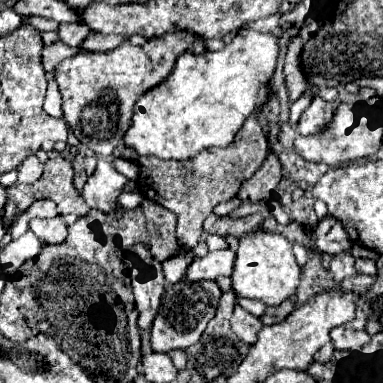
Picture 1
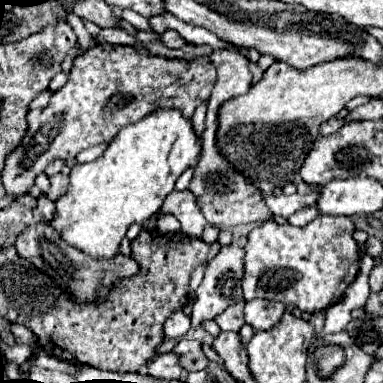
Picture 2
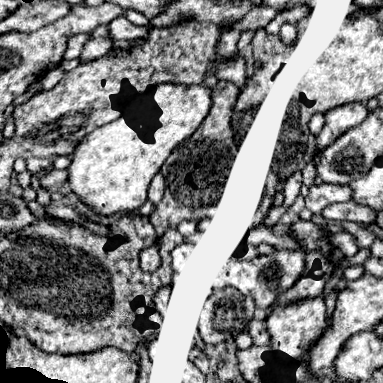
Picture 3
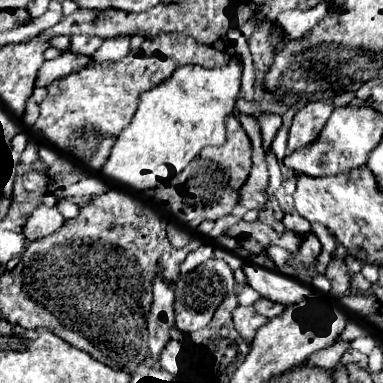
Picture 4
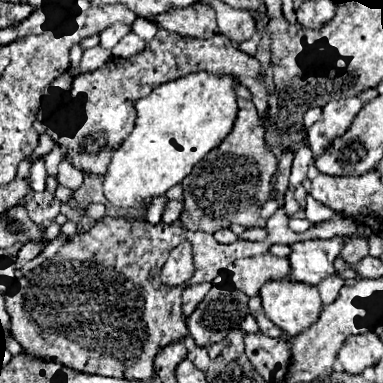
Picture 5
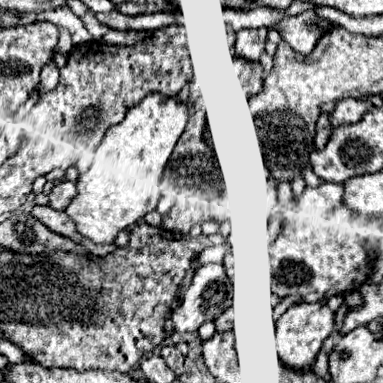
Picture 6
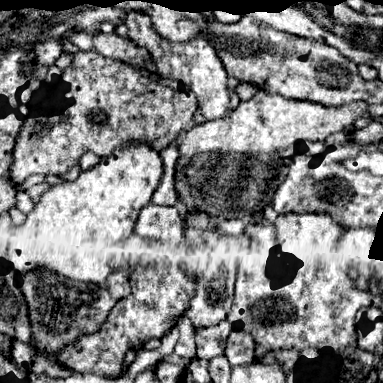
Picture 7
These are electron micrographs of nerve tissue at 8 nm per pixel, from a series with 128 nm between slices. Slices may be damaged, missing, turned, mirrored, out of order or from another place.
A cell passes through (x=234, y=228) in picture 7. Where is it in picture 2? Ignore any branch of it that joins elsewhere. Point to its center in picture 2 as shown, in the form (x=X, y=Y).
(x=282, y=206)

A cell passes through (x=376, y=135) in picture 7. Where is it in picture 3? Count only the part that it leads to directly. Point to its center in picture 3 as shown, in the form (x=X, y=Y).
(x=337, y=121)

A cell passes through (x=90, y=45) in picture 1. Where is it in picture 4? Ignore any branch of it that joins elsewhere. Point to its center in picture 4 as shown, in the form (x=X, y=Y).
(x=116, y=48)

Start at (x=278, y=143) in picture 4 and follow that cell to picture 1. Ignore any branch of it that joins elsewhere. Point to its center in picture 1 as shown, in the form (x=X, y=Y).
(x=297, y=109)

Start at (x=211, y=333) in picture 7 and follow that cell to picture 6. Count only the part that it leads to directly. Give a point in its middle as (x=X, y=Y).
(x=226, y=321)

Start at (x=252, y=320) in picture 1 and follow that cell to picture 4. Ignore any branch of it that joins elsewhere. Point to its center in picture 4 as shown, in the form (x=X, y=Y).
(x=246, y=321)

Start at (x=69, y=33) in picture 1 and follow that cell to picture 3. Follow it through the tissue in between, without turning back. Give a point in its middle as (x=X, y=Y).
(x=121, y=29)

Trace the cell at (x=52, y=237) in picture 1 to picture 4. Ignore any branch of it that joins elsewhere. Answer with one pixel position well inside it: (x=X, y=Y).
(x=44, y=221)

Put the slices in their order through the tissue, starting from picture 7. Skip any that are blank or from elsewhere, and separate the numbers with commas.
7, 2, 6, 3, 5, 4, 1

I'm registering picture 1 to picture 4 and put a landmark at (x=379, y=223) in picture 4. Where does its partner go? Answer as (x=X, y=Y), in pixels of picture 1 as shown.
(x=382, y=208)

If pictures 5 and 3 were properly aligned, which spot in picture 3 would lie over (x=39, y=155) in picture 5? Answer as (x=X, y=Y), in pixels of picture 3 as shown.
(x=9, y=140)

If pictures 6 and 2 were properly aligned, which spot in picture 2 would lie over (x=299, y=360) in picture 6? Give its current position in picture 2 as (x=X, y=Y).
(x=279, y=365)

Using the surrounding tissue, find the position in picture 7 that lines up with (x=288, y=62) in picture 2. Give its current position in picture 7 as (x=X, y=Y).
(x=268, y=86)

